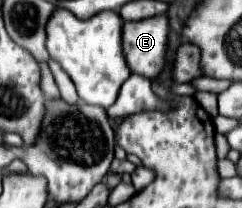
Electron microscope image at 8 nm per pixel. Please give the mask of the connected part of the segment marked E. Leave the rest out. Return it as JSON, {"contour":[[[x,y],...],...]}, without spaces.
{"contour":[[[150,17],[146,21],[126,21],[122,27],[122,51],[132,73],[156,77],[164,67],[168,41],[168,17]]]}

